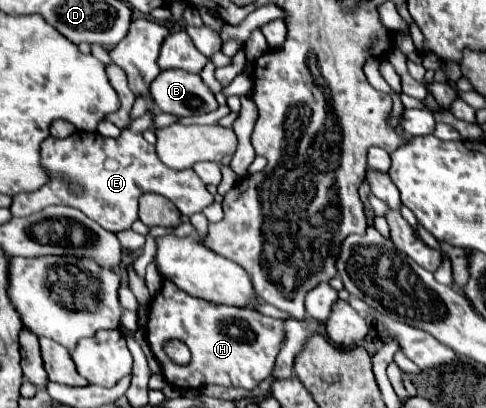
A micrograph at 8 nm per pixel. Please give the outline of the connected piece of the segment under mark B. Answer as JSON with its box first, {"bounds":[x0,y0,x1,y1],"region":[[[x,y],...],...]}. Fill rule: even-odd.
{"bounds":[150,71,218,117],"region":[[[162,71],[150,83],[150,95],[160,111],[178,117],[204,115],[218,107],[214,93],[188,71]]]}

